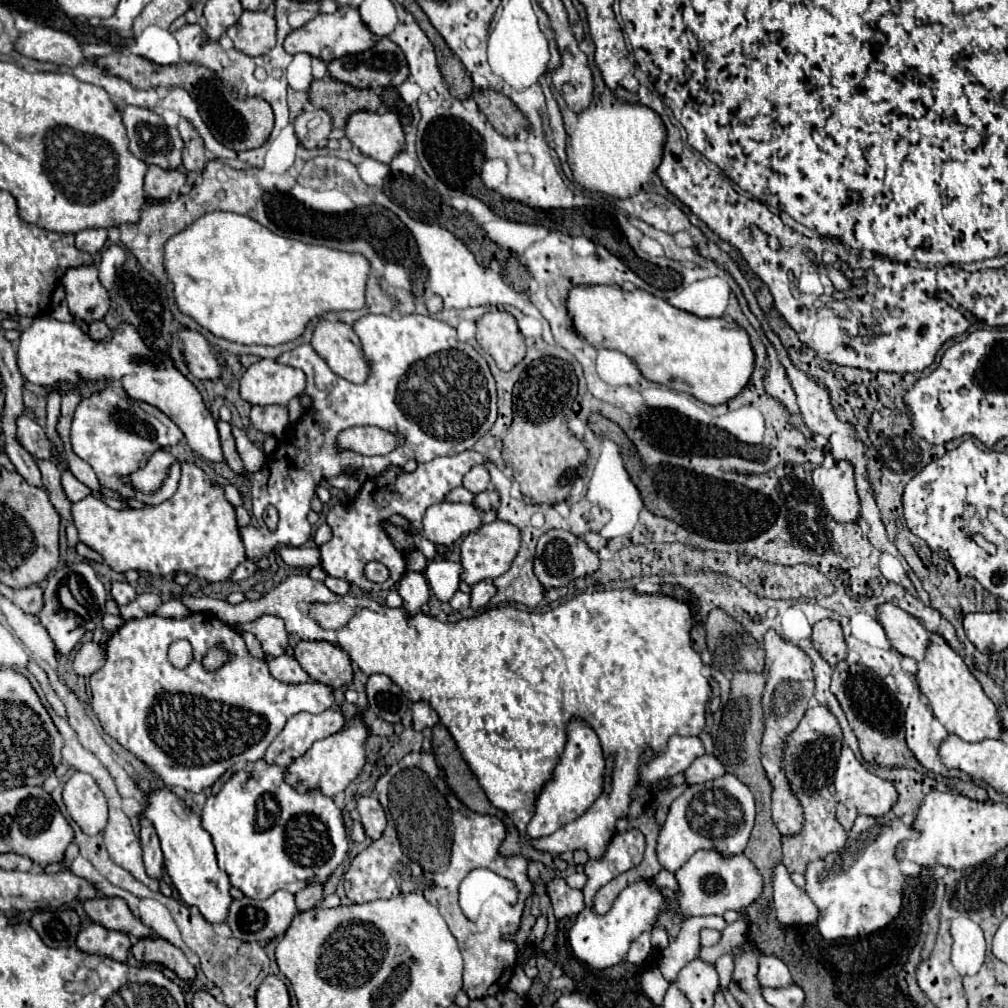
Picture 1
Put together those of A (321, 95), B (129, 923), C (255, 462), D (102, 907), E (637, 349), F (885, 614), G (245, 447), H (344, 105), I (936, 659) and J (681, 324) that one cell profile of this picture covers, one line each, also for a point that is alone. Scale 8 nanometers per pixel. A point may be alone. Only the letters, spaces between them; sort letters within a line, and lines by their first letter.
A H
B D
C G
E J
F
I

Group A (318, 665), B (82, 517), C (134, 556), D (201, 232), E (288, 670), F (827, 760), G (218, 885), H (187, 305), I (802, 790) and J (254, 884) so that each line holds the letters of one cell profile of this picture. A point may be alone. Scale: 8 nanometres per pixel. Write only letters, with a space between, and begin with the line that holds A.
A
B C
D H
E
F I
G
J

